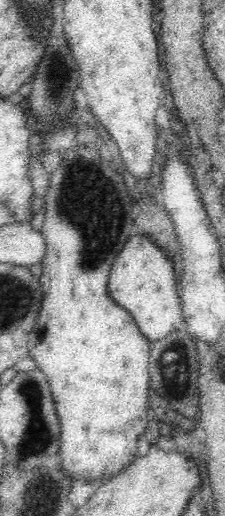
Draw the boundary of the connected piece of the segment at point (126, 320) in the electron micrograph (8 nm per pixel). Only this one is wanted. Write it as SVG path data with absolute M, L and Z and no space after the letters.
M75 144L75 146L62 151L63 161L60 167L50 174L49 189L47 190L44 204L46 217L40 230L46 242L46 255L42 260L43 275L40 279L41 289L43 289L45 296L43 296L43 304L41 304L38 321L35 322L34 329L31 330L31 334L28 337L28 355L35 361L36 368L43 371L43 375L45 375L45 379L49 383L49 391L51 391L55 412L59 420L59 452L57 452L55 465L59 467L59 471L63 475L67 475L71 479L71 482L82 480L84 483L93 483L104 479L109 480L121 474L133 462L135 457L139 457L137 444L150 421L148 412L148 398L151 388L149 384L150 370L148 369L150 343L142 336L131 314L121 306L118 306L107 293L111 266L113 266L115 258L117 258L117 255L127 244L129 236L131 236L136 209L131 204L131 198L127 194L128 187L125 186L121 175L115 171L118 164L114 157L105 154L105 151L104 154L100 154L102 153L100 150L104 150L101 145L85 147Z

